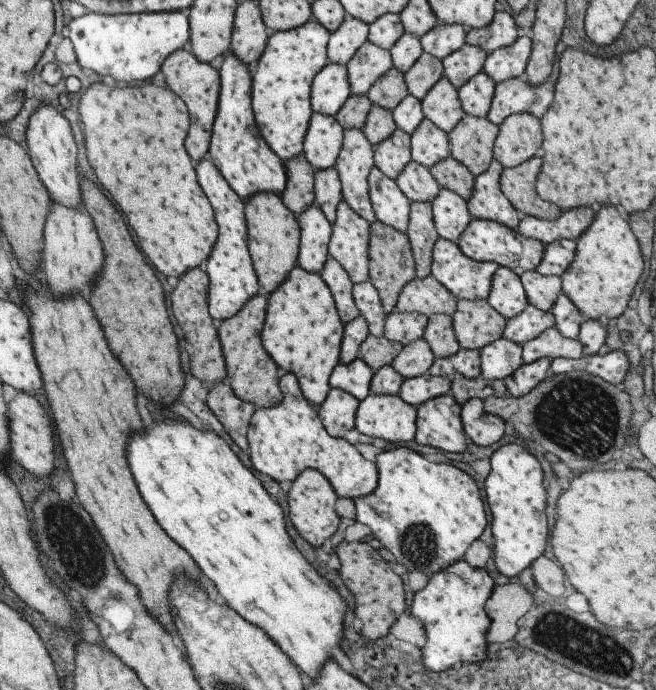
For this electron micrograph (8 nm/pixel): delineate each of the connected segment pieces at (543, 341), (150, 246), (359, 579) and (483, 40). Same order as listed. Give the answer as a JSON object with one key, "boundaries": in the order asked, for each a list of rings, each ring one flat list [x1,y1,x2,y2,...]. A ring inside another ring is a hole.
{"boundaries":[[[554,326,523,344,523,362,528,364,542,357,550,360,556,357,579,359,584,355,584,350,580,339,566,338]],[[100,80,87,86,80,98,79,111,80,121,84,124,83,136,89,164,114,202,122,204,120,210,126,214,130,228,136,232,142,252,160,272,168,276,180,278,191,268,202,267,214,248,219,226,184,148,190,120,182,98,174,96,174,92,166,86,152,84,146,84,144,88,110,88,108,96,108,85]],[[344,540,335,549,341,562,340,576,354,594,356,616,364,623,361,636,375,641,390,634,391,626,406,610,404,590,407,588,403,587,402,578,394,572,394,566,382,558,378,550,372,548,369,543,349,543]],[[496,11,490,24,467,30,465,42,486,52,510,46,518,38,516,21,508,12]]]}

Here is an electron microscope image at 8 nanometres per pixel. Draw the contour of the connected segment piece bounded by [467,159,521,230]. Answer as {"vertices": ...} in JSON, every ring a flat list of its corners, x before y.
{"vertices":[[493,159,486,172,475,177,467,207,473,218,498,221,516,230,521,215,502,192,499,183,502,169,502,164]]}

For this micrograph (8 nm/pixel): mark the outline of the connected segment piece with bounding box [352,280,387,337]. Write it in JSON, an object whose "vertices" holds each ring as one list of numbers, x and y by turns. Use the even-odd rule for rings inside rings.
{"vertices":[[370,280,353,283,352,294,359,314,362,315,369,324,369,334,381,337,384,334,387,315,383,311,377,288]]}

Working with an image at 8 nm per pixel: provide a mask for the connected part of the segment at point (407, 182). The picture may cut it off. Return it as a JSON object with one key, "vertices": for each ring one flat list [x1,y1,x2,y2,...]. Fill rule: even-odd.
{"vertices":[[414,159,402,169,396,182,411,201,431,202,441,189,429,168]]}

